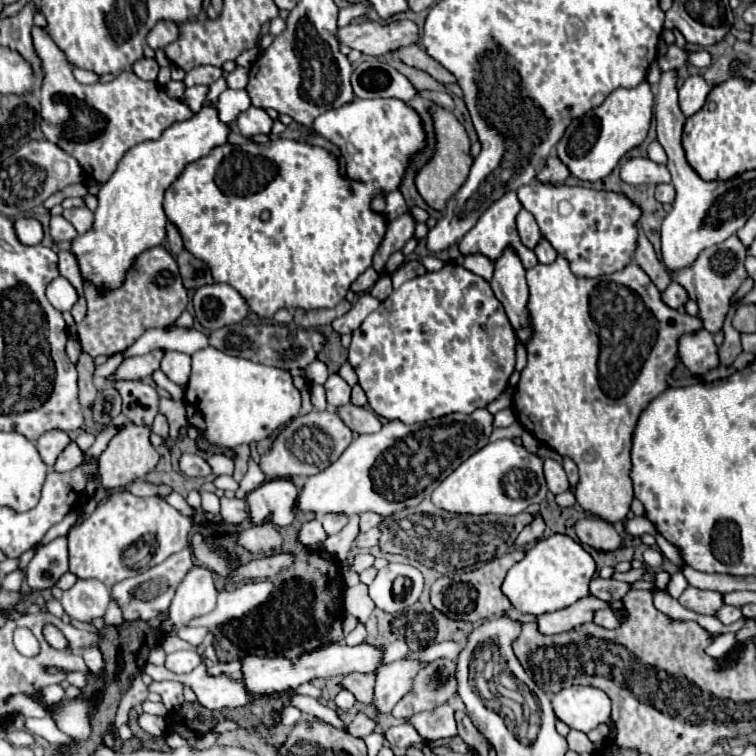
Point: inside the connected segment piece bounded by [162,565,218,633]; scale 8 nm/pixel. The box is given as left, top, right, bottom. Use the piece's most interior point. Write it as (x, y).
(196, 594)

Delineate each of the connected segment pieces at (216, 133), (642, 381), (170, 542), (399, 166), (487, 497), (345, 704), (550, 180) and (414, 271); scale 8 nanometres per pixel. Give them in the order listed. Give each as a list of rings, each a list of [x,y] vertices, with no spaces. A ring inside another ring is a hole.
[[[202,107],[190,121],[174,123],[160,139],[144,141],[132,147],[122,159],[114,175],[100,185],[98,209],[94,211],[94,225],[84,235],[72,241],[70,253],[76,257],[82,281],[90,281],[100,293],[108,293],[124,285],[132,261],[142,251],[162,245],[166,239],[166,213],[162,199],[166,189],[180,177],[188,163],[204,157],[212,147],[226,143],[230,127],[218,119],[214,107]]]
[[[556,257],[556,261],[552,265],[536,265],[530,271],[526,271],[526,281],[528,281],[528,289],[530,289],[530,301],[528,301],[528,309],[532,315],[532,339],[528,343],[528,365],[522,371],[520,383],[514,389],[514,399],[512,399],[512,407],[516,411],[518,421],[524,425],[526,431],[530,431],[538,441],[542,441],[544,445],[548,445],[550,449],[558,451],[560,455],[568,455],[570,459],[574,459],[574,463],[580,469],[580,479],[578,485],[574,489],[576,499],[580,503],[580,507],[596,517],[600,517],[602,521],[608,523],[618,523],[624,521],[628,511],[630,511],[630,503],[634,499],[634,489],[632,489],[632,479],[630,479],[630,445],[632,445],[632,431],[636,427],[638,415],[644,411],[644,407],[658,397],[666,387],[666,377],[668,373],[676,367],[678,361],[678,347],[676,347],[676,339],[684,333],[692,333],[696,329],[702,327],[698,317],[690,317],[688,313],[678,313],[674,309],[670,309],[668,305],[662,303],[660,299],[660,291],[656,289],[656,285],[652,285],[650,277],[644,273],[644,269],[640,269],[640,265],[636,263],[628,263],[624,269],[612,273],[612,275],[604,275],[604,277],[576,277],[568,265],[568,261],[564,261],[564,257]]]
[[[128,491],[112,493],[110,501],[68,533],[70,571],[76,577],[98,579],[112,587],[136,573],[162,563],[172,553],[186,547],[186,535],[192,531],[192,519],[158,497],[134,497]]]
[[[354,99],[348,105],[326,111],[314,121],[314,131],[336,143],[352,179],[376,181],[384,191],[396,191],[408,159],[424,147],[420,117],[400,99]]]
[[[500,439],[494,443],[488,443],[484,449],[476,451],[472,457],[468,457],[456,471],[452,471],[432,493],[432,503],[440,509],[452,511],[452,513],[470,513],[470,515],[486,515],[486,513],[498,513],[498,515],[516,515],[522,513],[530,503],[540,503],[546,497],[546,481],[542,473],[542,457],[536,453],[530,453],[522,445],[512,443],[510,439]],[[524,467],[536,475],[536,487],[528,487],[526,497],[510,499],[502,487],[502,477],[516,469]]]
[[[340,689],[340,693],[336,695],[336,705],[342,709],[342,711],[348,711],[348,709],[352,709],[354,707],[354,703],[356,703],[356,699],[354,699],[354,695],[352,693],[348,693],[348,689]]]
[[[548,157],[546,167],[538,173],[538,181],[540,183],[548,183],[548,185],[562,185],[568,179],[568,169],[562,165],[562,161],[558,161],[558,157]]]
[[[408,261],[408,263],[404,263],[398,271],[394,271],[394,273],[392,273],[392,283],[394,283],[394,289],[398,289],[404,281],[414,279],[414,277],[424,275],[424,273],[426,273],[426,269],[424,269],[424,265],[422,265],[420,261]]]

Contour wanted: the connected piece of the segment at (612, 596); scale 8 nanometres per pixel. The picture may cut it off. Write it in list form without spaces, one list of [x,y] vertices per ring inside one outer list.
[[[594,577],[590,581],[589,589],[592,595],[609,603],[623,599],[629,591],[630,585],[627,582],[617,581],[613,578]]]

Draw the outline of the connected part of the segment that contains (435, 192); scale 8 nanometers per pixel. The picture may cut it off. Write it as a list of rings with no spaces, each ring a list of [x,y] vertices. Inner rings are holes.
[[[438,105],[430,109],[432,121],[434,121],[434,131],[436,131],[436,149],[434,155],[428,159],[428,163],[416,173],[414,183],[422,199],[432,207],[442,211],[446,207],[446,201],[462,187],[462,183],[468,177],[472,157],[470,157],[470,139],[464,131],[464,127],[458,123],[458,119],[448,111]]]

